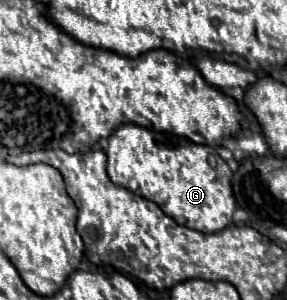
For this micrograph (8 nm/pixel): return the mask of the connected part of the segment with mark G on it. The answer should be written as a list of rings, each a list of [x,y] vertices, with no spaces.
[[[120,125],[110,135],[108,177],[144,199],[154,201],[178,225],[202,233],[216,233],[232,223],[236,201],[232,195],[232,171],[216,153],[216,147],[196,145],[186,137],[152,131],[140,125]]]

